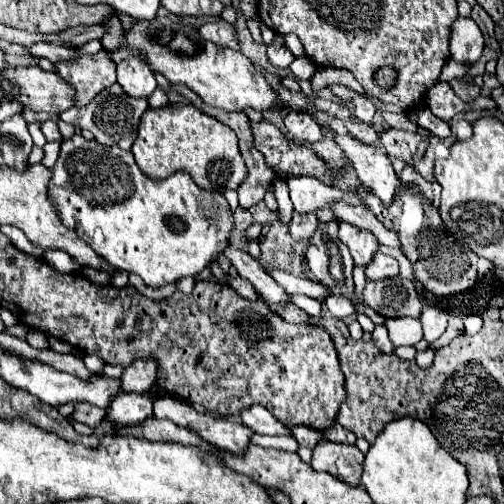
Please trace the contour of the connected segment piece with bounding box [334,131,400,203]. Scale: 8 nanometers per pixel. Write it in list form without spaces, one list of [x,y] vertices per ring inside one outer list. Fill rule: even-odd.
[[[334,131],[334,141],[340,145],[344,151],[348,163],[354,167],[358,179],[374,191],[382,199],[382,203],[392,203],[396,189],[400,187],[398,177],[392,169],[390,159],[374,149],[372,145],[362,143],[350,133],[336,133]]]

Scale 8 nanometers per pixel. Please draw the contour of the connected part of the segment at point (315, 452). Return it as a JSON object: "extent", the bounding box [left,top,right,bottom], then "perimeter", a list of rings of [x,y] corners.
{"extent":[312,441,364,485],"perimeter":[[[318,441],[312,449],[312,469],[326,471],[350,485],[360,485],[364,455],[356,445]]]}

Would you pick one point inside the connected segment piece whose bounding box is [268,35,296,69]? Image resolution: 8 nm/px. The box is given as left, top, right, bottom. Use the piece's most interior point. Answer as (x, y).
(279, 55)

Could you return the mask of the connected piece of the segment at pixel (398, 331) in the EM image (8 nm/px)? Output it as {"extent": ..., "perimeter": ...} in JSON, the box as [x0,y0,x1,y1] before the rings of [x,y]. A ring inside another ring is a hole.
{"extent":[386,317,422,347],"perimeter":[[[390,317],[386,319],[386,327],[394,347],[398,345],[416,345],[422,339],[420,319],[414,317]]]}

